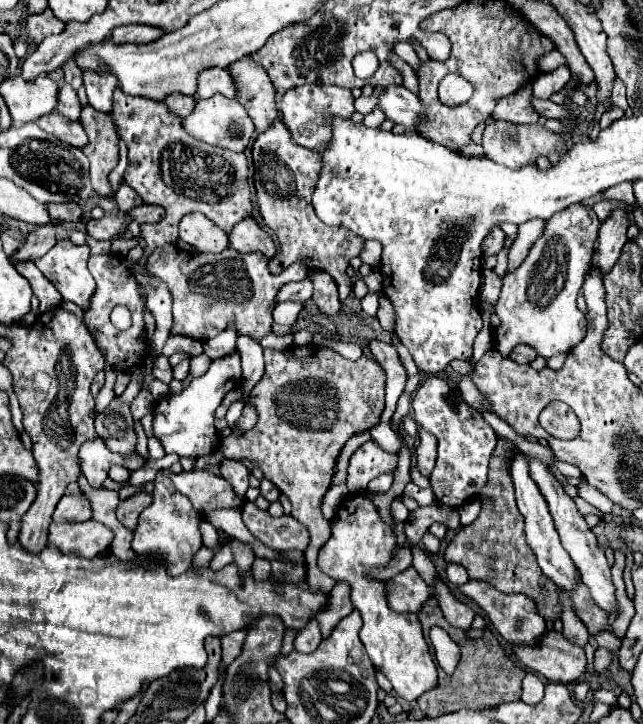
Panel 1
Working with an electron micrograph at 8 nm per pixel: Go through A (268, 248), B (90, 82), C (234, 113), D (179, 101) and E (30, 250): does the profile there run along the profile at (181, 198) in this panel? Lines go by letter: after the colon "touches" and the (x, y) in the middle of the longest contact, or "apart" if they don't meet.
A: touches (239, 222)
B: touches (112, 100)
C: touches (207, 142)
D: touches (172, 110)
E: apart

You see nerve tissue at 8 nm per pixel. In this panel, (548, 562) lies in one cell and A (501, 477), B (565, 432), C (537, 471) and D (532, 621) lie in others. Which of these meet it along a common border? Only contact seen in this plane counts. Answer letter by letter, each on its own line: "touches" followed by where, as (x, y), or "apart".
A: touches (533, 552)
B: apart
C: touches (552, 519)
D: apart

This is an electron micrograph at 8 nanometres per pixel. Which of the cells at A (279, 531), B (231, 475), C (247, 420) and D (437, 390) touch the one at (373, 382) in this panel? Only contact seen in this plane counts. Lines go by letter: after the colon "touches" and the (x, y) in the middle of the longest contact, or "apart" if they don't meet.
A: touches (305, 528)
B: touches (231, 458)
C: touches (257, 417)
D: apart

